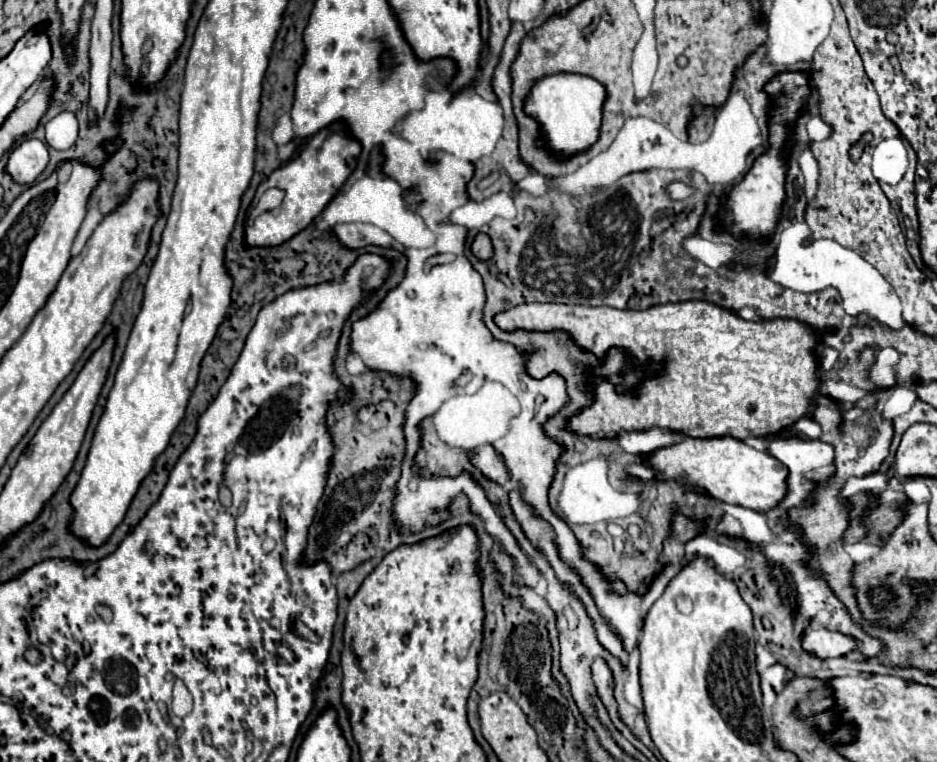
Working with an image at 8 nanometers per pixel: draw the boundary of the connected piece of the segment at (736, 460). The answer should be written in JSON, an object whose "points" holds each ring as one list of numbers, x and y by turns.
{"points":[[731,436,685,438,673,446,657,448,655,452,643,456,643,460,653,472,663,474,665,480,693,482,695,488,703,490,715,500,741,504,755,512,765,512,773,508,787,492,783,486,783,478,787,476,783,464,777,458,771,458,767,452,759,452]]}

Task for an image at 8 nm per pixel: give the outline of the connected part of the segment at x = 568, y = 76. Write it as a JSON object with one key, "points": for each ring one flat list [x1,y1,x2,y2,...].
{"points":[[559,72,533,82,529,94,525,96,525,112,541,126,545,150,565,160,589,150,599,140,605,98,607,88,595,78,585,74]]}

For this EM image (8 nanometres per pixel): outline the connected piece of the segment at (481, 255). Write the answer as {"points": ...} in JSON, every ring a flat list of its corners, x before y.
{"points":[[477,234,471,242,471,252,475,254,475,258,479,260,491,260,493,258,493,244,491,238,487,234]]}

